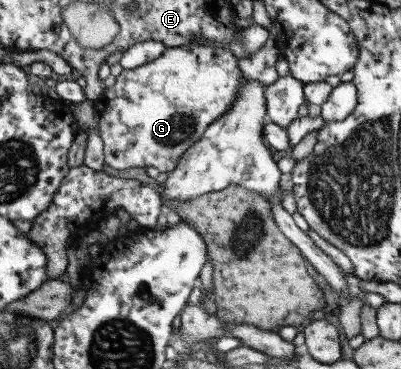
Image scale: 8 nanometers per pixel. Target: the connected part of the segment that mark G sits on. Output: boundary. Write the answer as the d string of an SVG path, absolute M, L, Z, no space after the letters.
M194 43L169 47L153 61L141 67L125 69L116 77L116 83L105 88L94 101L101 139L104 162L113 169L129 167L155 167L160 172L175 169L181 156L201 139L207 126L217 120L234 104L234 99L245 81L231 50L205 47Z

